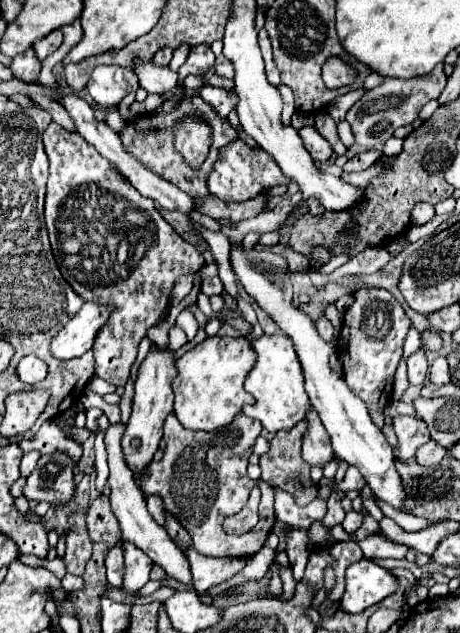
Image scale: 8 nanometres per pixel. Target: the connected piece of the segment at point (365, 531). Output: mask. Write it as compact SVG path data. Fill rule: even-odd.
M362 510L362 512L364 514L364 521L360 528L358 528L358 532L354 532L354 536L358 536L358 538L366 538L366 536L378 532L378 520L374 520L374 518L368 514L368 510Z

